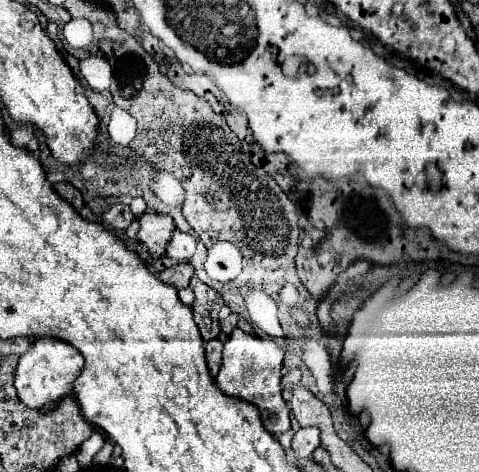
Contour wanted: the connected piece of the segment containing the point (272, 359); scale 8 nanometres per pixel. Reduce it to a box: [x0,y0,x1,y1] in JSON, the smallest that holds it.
[215,328,291,436]

